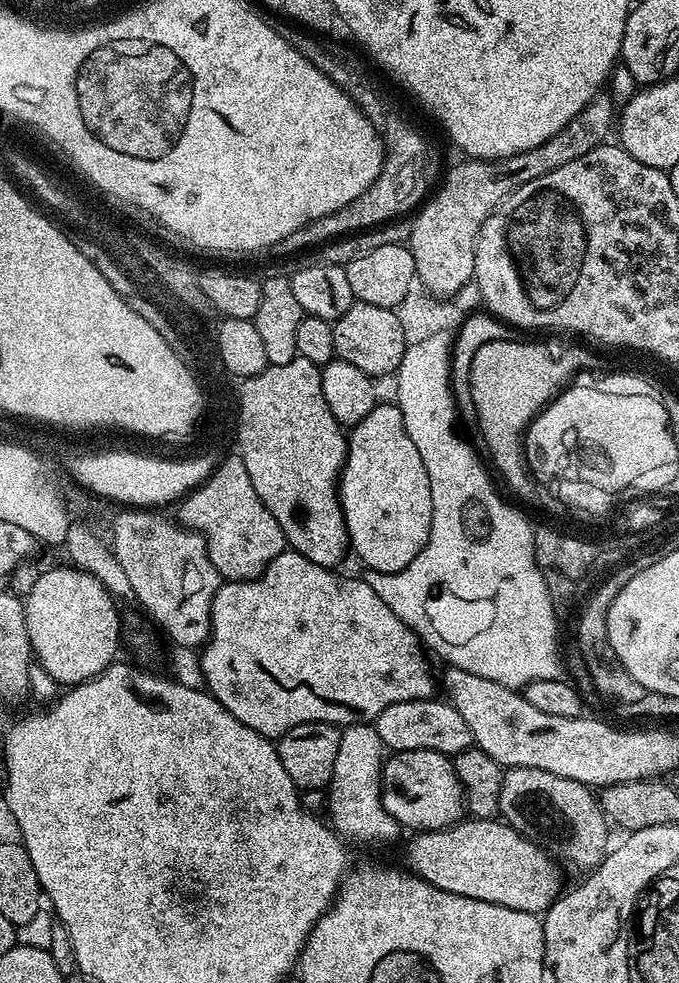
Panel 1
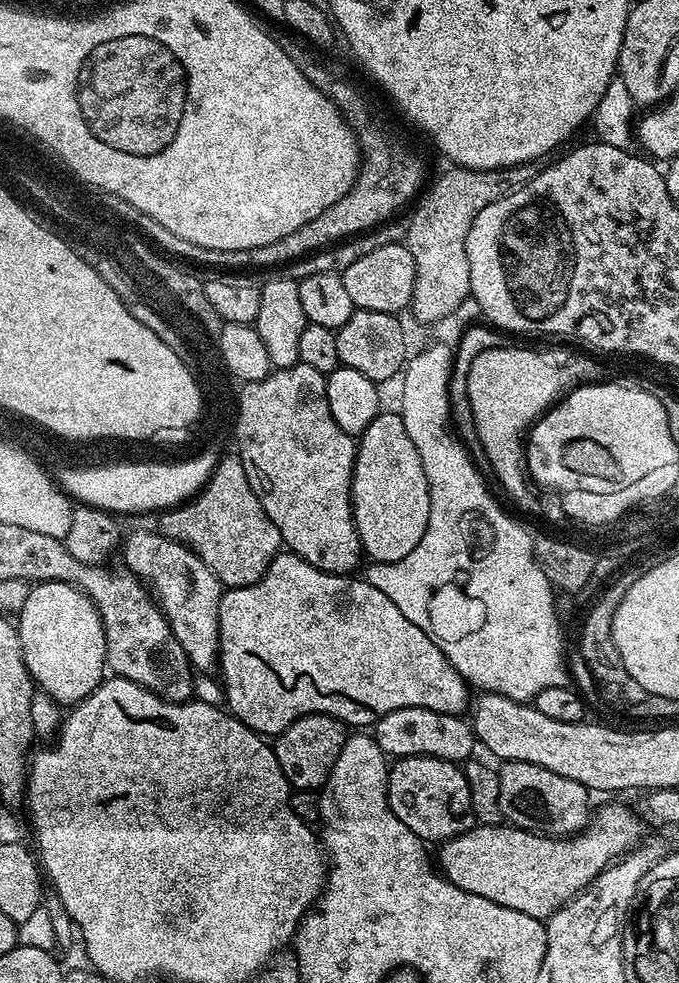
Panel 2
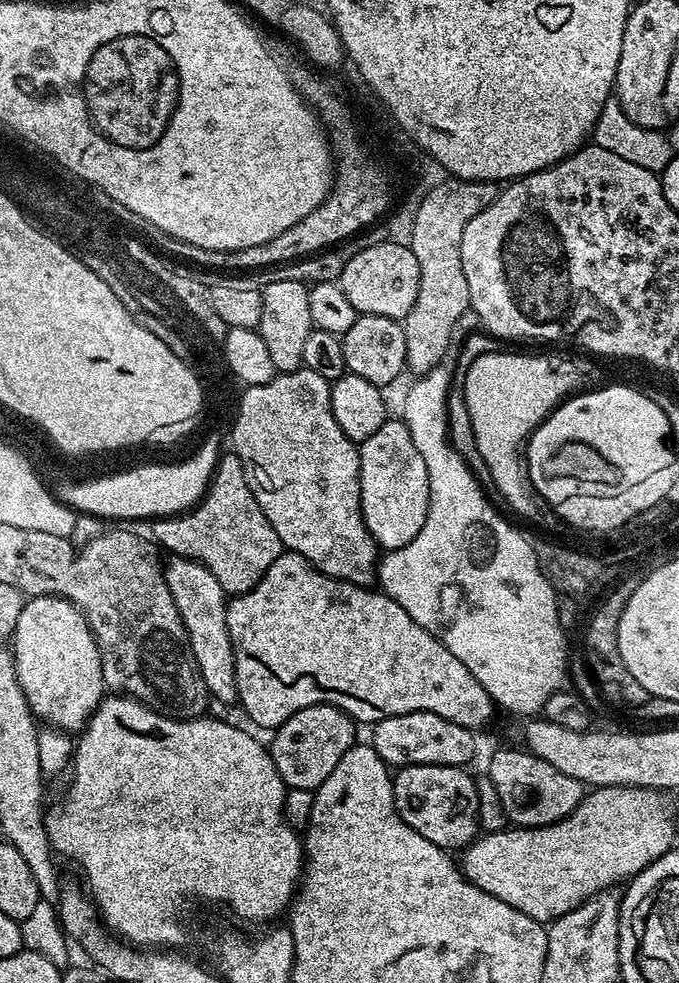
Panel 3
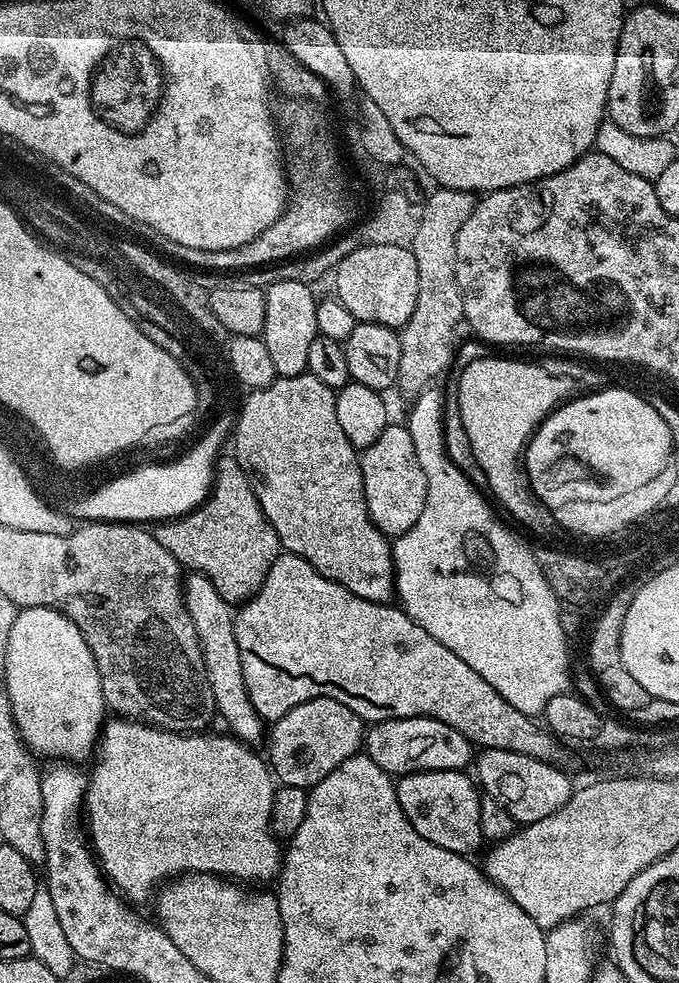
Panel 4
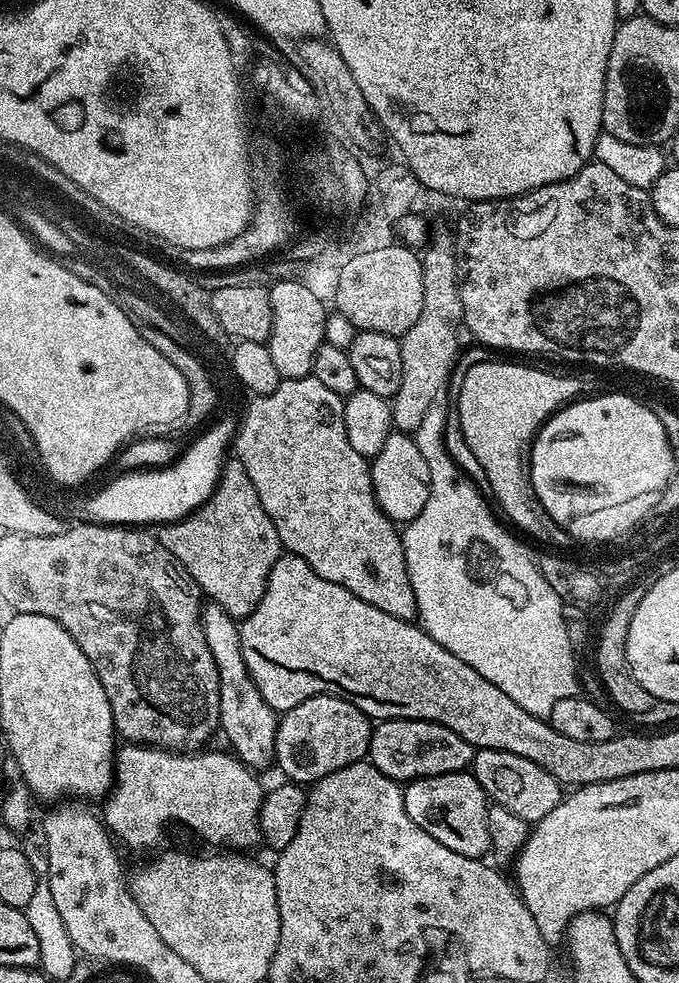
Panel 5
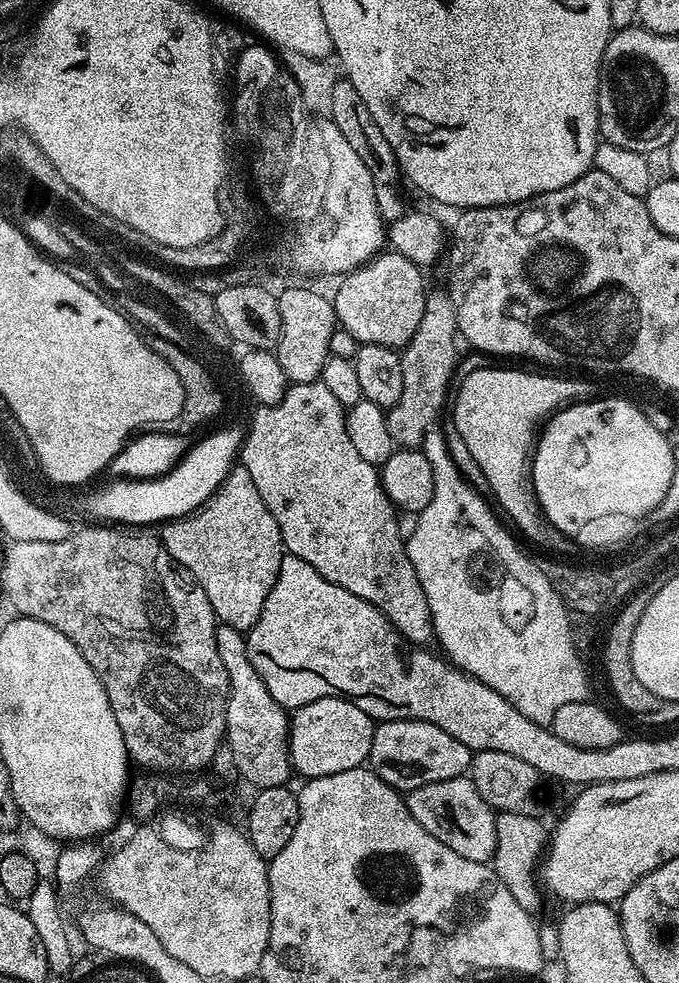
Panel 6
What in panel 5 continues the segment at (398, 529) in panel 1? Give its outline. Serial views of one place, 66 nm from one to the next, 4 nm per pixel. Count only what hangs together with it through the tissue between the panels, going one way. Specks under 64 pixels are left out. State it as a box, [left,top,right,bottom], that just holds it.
[370,430,430,526]

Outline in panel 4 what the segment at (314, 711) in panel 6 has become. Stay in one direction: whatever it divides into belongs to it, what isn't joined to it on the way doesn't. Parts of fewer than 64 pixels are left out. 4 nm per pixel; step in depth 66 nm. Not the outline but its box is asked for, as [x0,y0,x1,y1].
[266,696,365,790]

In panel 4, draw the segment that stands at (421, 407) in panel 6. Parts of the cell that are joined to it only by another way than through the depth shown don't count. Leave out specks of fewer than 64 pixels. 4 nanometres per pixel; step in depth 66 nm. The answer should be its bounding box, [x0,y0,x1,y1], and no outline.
[396,187,478,398]

